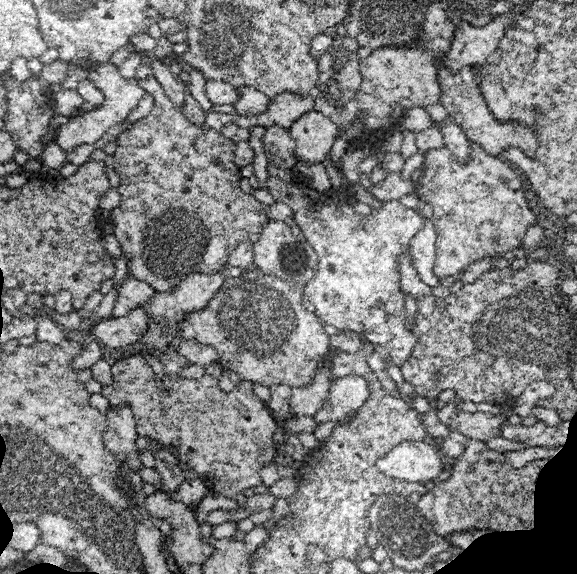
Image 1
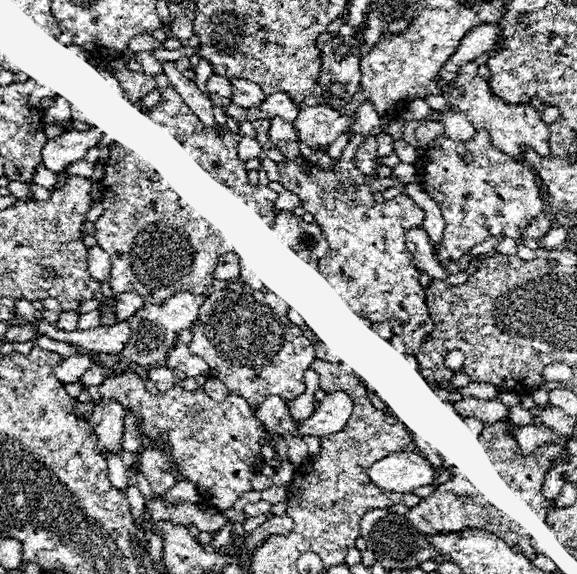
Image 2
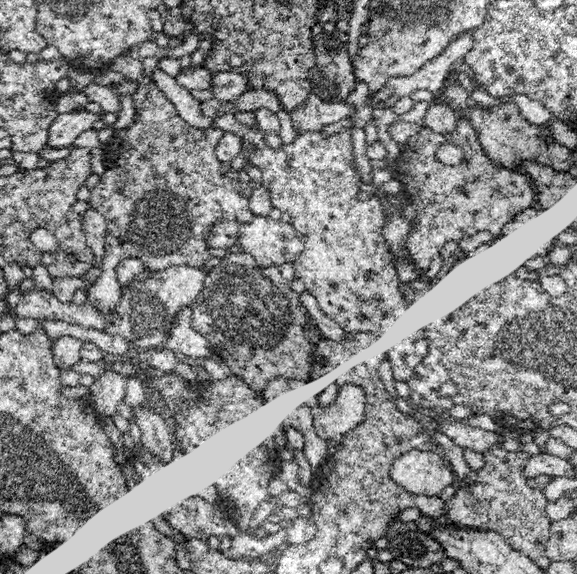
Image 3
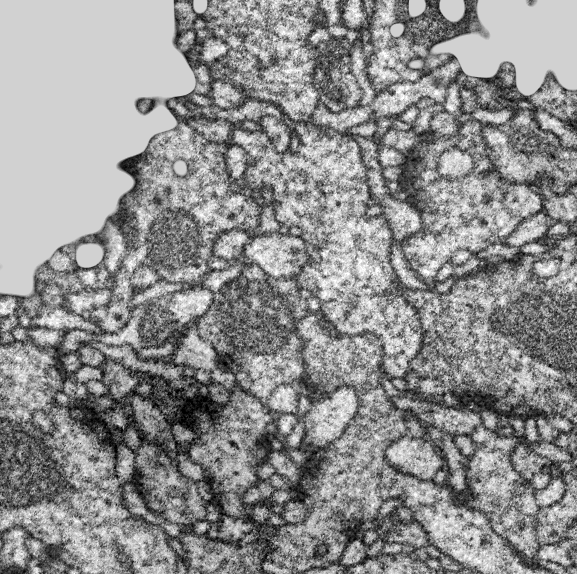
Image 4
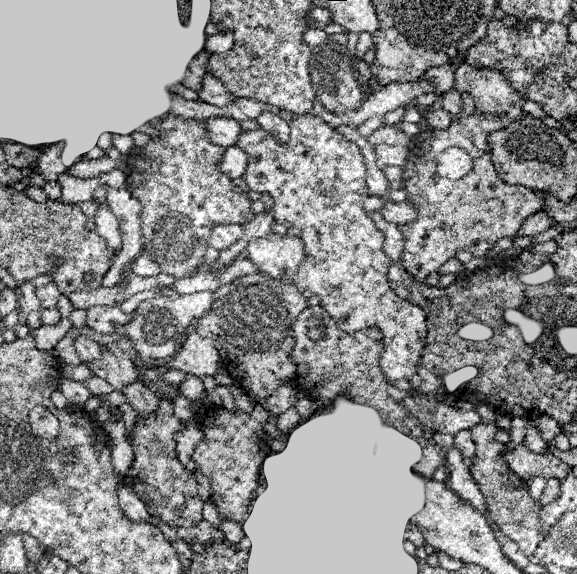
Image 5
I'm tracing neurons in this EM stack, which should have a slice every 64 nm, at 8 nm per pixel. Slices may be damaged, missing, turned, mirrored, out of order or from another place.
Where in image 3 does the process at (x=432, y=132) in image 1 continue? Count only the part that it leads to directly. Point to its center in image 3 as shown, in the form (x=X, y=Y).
(x=400, y=131)

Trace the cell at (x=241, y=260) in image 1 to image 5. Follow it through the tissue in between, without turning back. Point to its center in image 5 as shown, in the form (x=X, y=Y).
(x=222, y=236)

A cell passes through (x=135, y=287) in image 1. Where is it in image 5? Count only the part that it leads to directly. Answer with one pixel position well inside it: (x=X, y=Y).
(x=145, y=267)

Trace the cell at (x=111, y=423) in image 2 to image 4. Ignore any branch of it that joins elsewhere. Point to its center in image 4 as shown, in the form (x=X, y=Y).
(x=122, y=382)

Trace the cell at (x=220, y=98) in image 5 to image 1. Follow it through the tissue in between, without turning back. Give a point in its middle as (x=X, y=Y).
(x=251, y=102)

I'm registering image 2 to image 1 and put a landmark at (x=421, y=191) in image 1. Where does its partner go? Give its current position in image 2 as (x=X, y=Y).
(x=429, y=182)

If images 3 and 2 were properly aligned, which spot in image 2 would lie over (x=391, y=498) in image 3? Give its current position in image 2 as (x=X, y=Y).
(x=371, y=496)

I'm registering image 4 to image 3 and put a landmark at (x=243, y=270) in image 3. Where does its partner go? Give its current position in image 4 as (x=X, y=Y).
(x=252, y=282)

